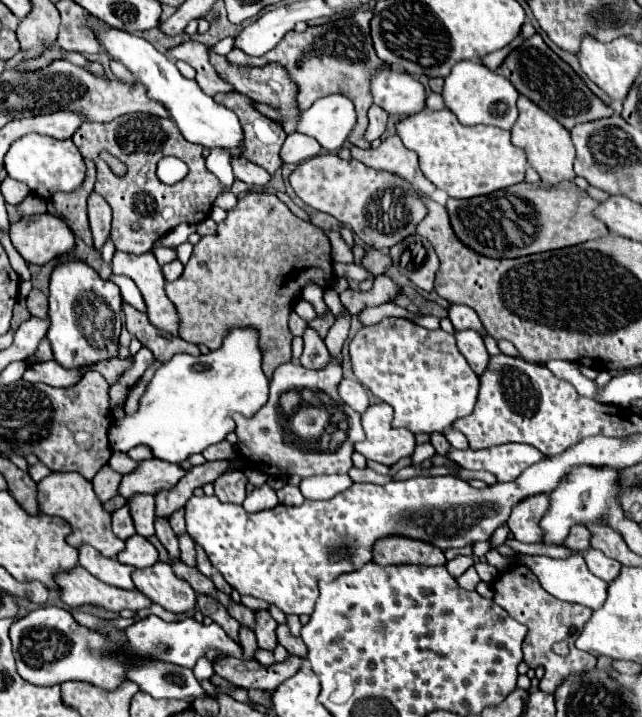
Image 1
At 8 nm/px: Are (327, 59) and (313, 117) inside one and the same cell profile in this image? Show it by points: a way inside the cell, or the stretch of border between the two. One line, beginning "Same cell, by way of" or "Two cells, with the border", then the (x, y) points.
Two cells, with the border (301, 113), (308, 110), (312, 104), (315, 104), (316, 100), (334, 94), (347, 96), (354, 103), (356, 111)

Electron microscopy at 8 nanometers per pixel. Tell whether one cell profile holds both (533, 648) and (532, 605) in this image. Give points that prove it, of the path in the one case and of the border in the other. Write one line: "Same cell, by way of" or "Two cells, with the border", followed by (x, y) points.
Same cell, by way of (535, 628)

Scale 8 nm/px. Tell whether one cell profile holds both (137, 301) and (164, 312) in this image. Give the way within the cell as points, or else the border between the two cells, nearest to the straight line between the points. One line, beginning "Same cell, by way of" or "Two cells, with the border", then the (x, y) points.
Two cells, with the border (111, 273), (127, 276), (130, 280), (134, 281), (134, 284), (138, 286), (138, 290), (140, 290), (144, 297), (144, 302), (147, 306), (146, 313)

